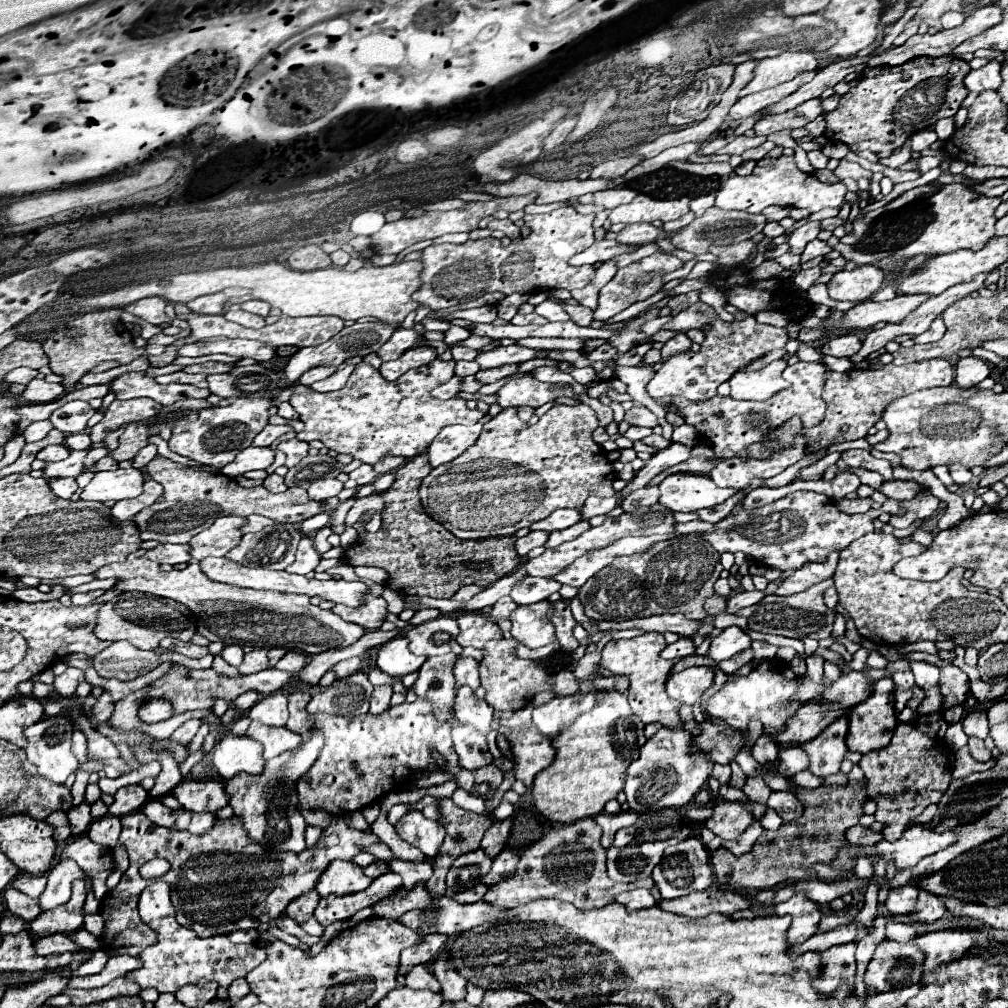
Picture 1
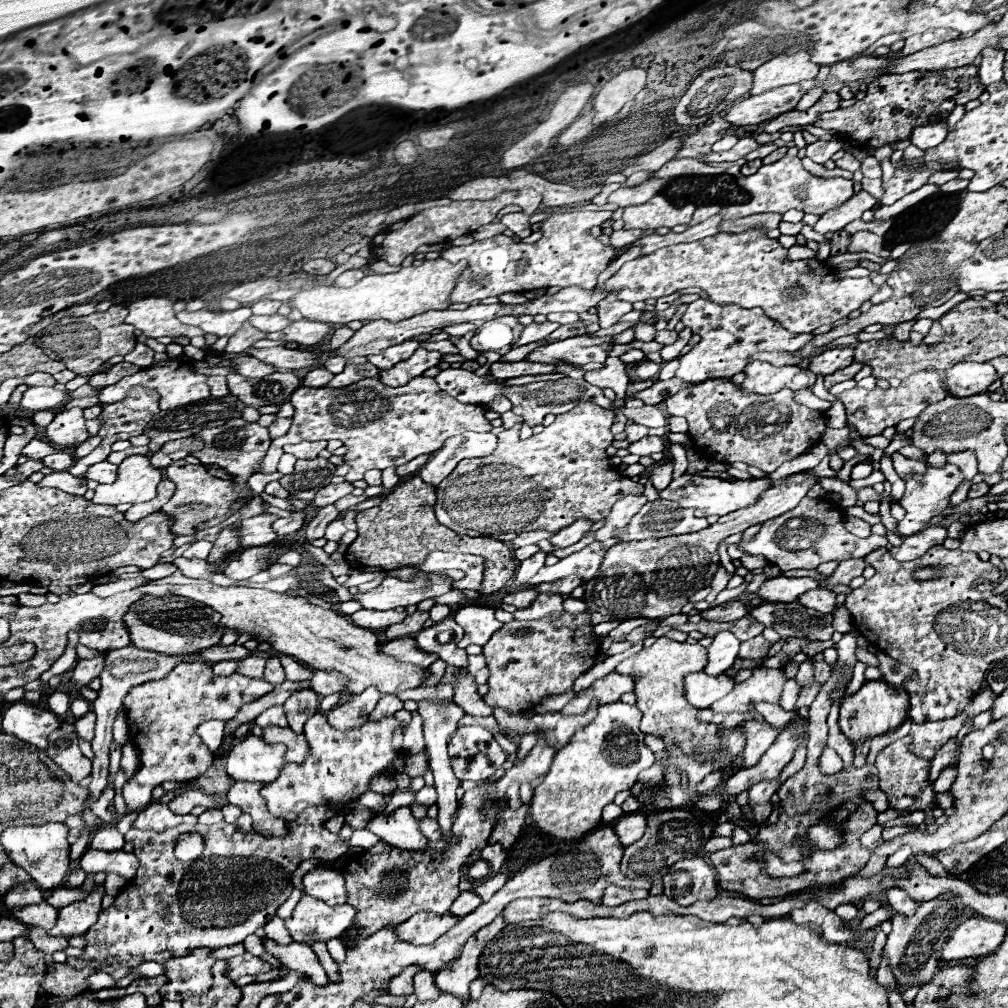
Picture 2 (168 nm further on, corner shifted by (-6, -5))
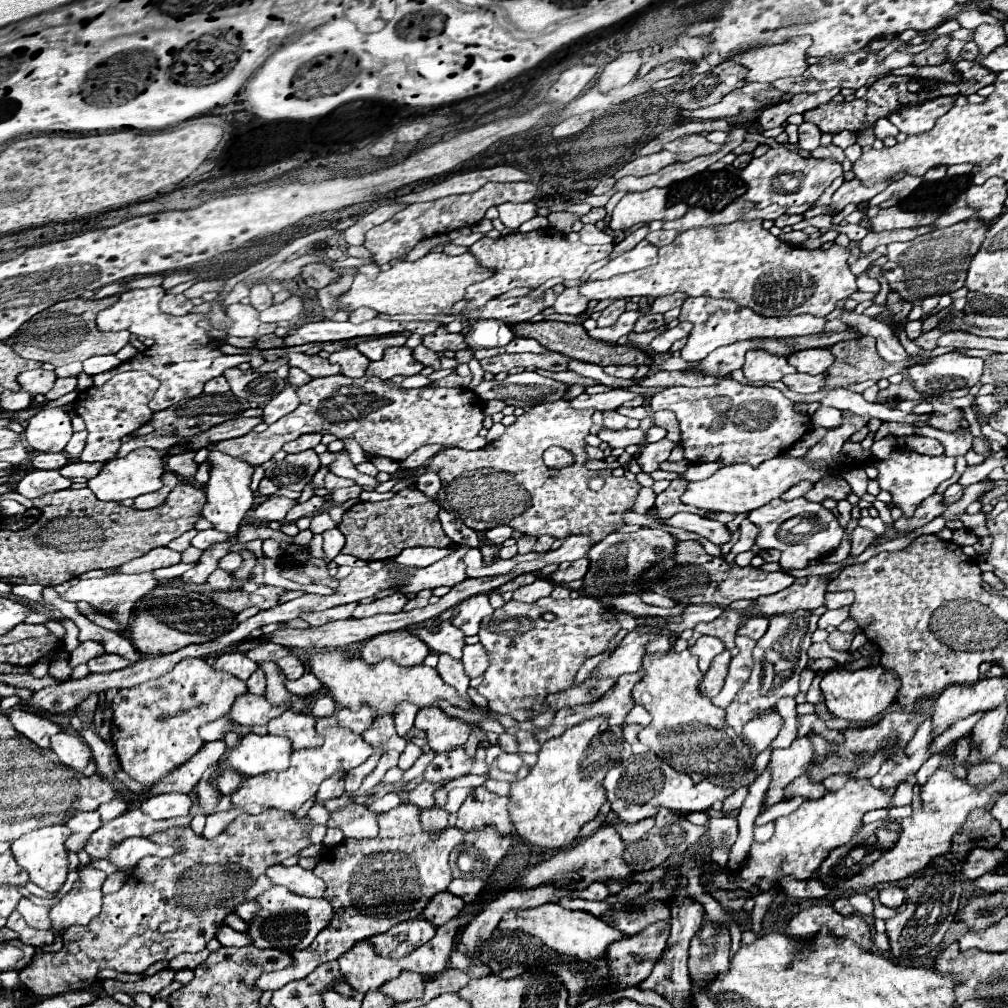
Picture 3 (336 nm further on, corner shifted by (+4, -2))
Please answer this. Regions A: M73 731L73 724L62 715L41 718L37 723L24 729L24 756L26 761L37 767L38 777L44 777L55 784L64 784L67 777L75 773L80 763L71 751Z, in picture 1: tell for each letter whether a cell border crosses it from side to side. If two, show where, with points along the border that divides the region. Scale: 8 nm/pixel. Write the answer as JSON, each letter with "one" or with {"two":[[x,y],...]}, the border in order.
{"A":"one"}

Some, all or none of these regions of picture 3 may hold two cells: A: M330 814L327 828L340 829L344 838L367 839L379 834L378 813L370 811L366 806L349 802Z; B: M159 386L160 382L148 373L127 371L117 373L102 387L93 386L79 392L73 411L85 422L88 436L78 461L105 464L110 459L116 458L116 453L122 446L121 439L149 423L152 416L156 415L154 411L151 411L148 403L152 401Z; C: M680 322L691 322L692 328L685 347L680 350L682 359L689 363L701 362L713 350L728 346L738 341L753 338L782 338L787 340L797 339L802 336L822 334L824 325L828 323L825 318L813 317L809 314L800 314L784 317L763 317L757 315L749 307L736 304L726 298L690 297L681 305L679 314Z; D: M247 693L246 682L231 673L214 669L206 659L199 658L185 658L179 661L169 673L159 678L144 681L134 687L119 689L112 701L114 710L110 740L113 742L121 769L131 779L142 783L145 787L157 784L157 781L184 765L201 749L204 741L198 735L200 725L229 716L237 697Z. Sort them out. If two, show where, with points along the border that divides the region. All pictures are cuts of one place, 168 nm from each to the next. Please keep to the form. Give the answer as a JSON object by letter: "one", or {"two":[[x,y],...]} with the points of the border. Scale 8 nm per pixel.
{"A":"one","B":"one","C":"one","D":"one"}

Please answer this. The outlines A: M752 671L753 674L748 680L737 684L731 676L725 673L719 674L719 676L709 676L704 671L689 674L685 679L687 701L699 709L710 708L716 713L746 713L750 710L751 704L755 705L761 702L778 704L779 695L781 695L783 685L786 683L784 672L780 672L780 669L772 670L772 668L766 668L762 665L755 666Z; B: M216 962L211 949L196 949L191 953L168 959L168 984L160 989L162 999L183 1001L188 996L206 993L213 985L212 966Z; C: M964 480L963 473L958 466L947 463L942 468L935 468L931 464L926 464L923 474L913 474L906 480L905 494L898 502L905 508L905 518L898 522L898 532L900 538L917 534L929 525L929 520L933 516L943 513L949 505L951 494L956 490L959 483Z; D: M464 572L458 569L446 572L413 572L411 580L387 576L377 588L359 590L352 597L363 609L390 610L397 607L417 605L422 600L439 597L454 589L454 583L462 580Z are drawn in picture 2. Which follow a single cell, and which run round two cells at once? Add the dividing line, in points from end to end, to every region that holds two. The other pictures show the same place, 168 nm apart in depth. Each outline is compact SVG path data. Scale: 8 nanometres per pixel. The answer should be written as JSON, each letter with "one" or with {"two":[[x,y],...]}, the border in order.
{"A":{"two":[[735,683],[728,693],[717,699],[710,707]]},"B":"one","C":"one","D":"one"}

